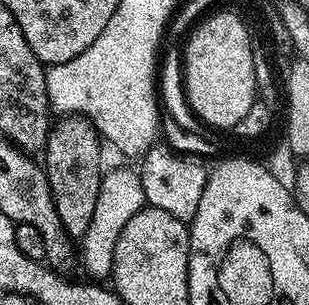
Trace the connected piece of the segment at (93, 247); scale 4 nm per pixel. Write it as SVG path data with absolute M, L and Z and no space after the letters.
M116 167L109 175L107 172L101 178L94 217L90 217L90 225L78 243L79 258L84 258L84 267L93 275L89 275L93 280L104 281L111 276L114 245L118 245L118 237L122 229L126 229L126 221L130 221L130 217L134 217L134 213L138 213L145 206L142 181L133 168L131 171L128 167Z

